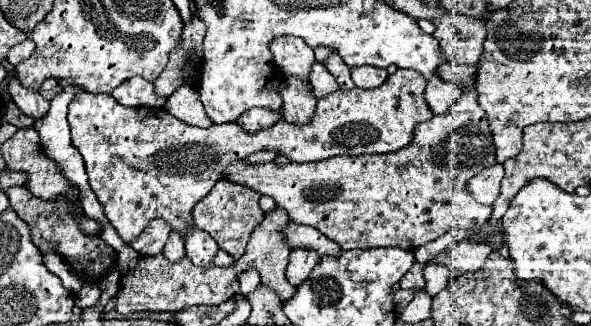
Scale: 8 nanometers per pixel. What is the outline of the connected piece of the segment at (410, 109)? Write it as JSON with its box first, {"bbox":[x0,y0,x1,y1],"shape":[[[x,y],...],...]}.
{"bbox":[69,70,433,244],"shape":[[[397,70],[389,74],[387,80],[373,90],[351,88],[337,90],[317,102],[317,110],[313,120],[307,126],[293,126],[285,120],[279,120],[271,128],[263,128],[257,132],[247,132],[241,124],[213,124],[209,128],[189,126],[177,118],[173,118],[163,108],[131,108],[121,106],[111,94],[91,94],[81,92],[69,104],[69,126],[73,146],[81,152],[85,160],[85,168],[89,174],[91,190],[97,194],[105,216],[115,226],[117,234],[125,244],[131,244],[139,234],[149,226],[153,218],[163,218],[169,222],[171,230],[187,238],[187,232],[193,228],[193,206],[209,194],[217,180],[223,178],[223,172],[233,162],[247,158],[253,152],[271,150],[279,156],[287,156],[291,162],[319,162],[329,156],[361,156],[361,154],[387,154],[397,152],[403,146],[413,142],[413,130],[423,120],[431,120],[433,112],[423,100],[425,78],[415,70]]]}

